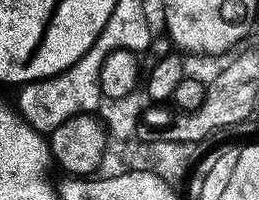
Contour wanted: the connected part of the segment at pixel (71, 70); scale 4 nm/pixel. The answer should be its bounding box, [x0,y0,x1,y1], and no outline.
[16,38,112,135]

